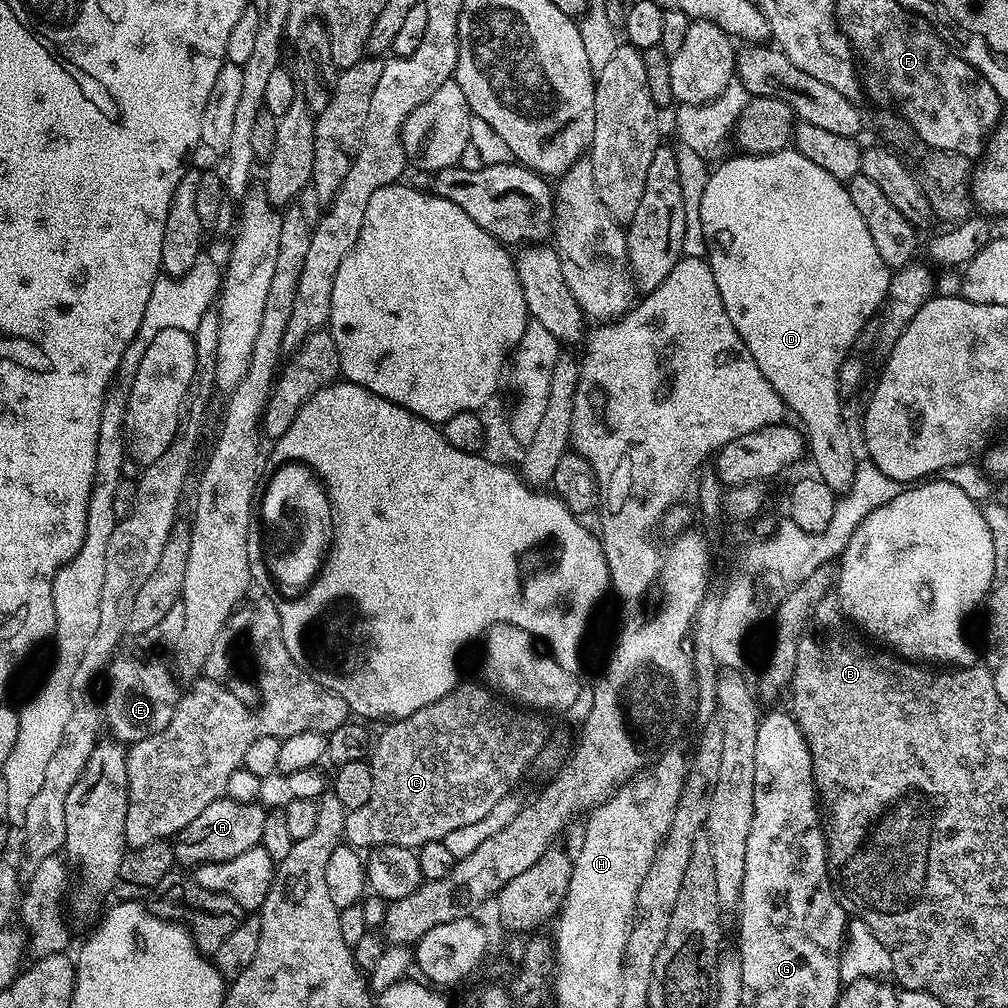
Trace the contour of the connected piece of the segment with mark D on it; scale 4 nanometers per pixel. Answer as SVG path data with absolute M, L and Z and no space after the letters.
M785 150L769 156L736 154L733 160L728 160L717 168L713 167L709 181L706 182L706 190L702 193L701 220L705 238L710 245L710 263L714 270L714 282L718 282L718 294L722 294L722 306L726 306L726 314L730 314L730 322L734 322L734 330L738 330L742 342L750 350L752 360L758 366L758 370L762 370L766 382L770 382L770 386L774 386L774 390L782 398L785 409L791 415L793 412L801 420L799 423L806 429L806 448L810 453L810 460L812 456L813 462L816 463L815 471L820 479L836 493L843 493L846 488L844 468L847 470L856 468L858 460L857 457L852 457L852 436L844 425L843 414L840 413L840 403L842 403L840 367L855 349L856 339L862 326L866 326L866 322L881 311L892 281L892 272L878 255L878 249L870 239L870 230L866 230L866 222L862 222L862 214L858 214L854 202L850 202L848 189L838 178L826 174L822 166L814 166L814 162L810 162L810 158L806 158L801 152Z

